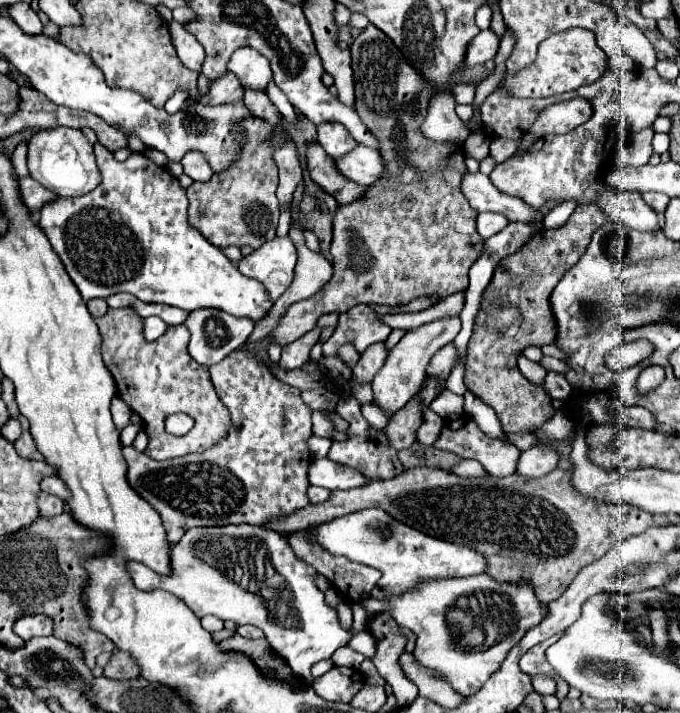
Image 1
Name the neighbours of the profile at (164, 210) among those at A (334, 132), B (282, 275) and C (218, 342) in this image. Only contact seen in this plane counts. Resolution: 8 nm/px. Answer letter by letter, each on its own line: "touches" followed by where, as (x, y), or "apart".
A: apart
B: touches (256, 281)
C: touches (224, 311)

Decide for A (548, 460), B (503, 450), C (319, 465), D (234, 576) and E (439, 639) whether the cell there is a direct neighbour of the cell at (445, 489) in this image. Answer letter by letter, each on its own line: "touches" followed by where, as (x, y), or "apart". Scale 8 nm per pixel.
A: touches (534, 477)
B: touches (500, 477)
C: touches (348, 489)
D: touches (275, 530)
E: touches (516, 584)

